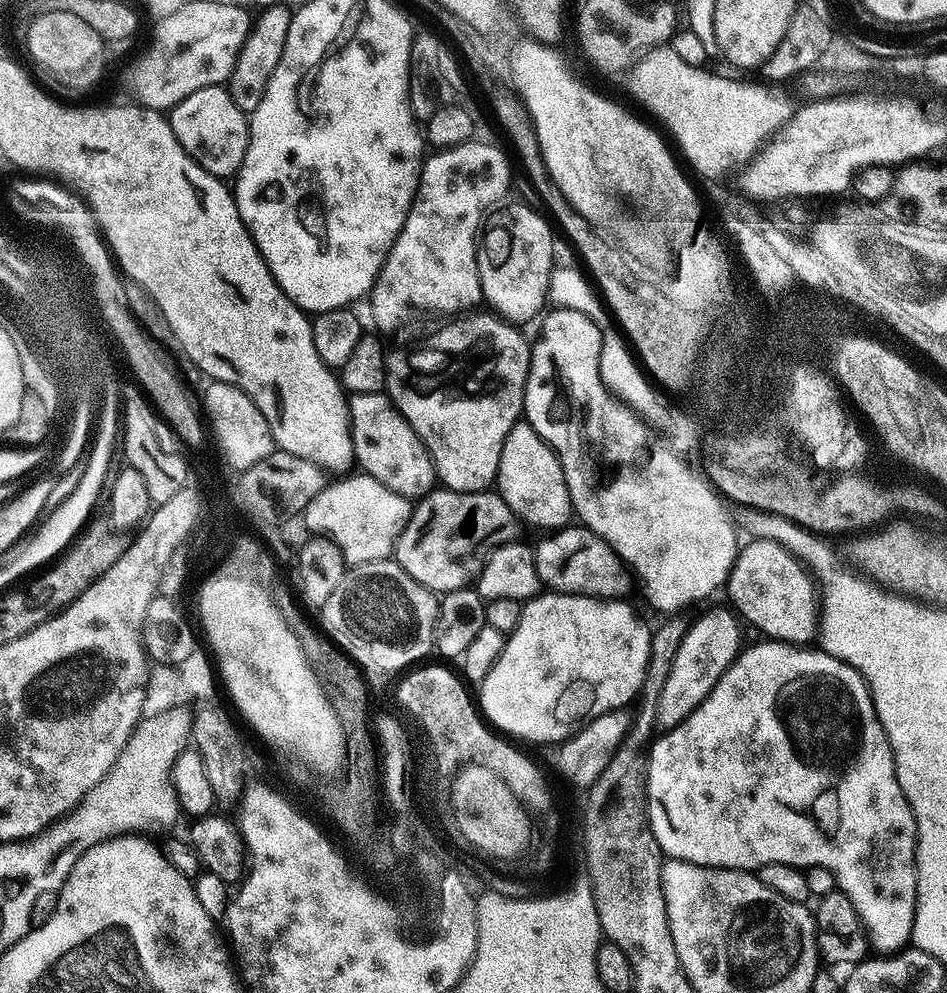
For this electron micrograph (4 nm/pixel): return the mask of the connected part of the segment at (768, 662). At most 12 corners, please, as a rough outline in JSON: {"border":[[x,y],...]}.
{"border":[[767,638],[648,749],[661,853],[826,866],[871,947],[916,819],[860,673]]}

